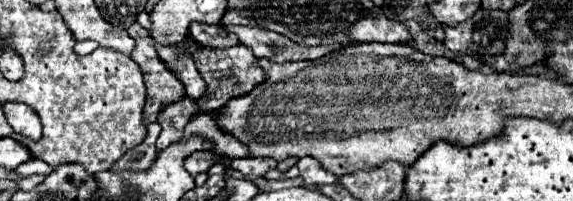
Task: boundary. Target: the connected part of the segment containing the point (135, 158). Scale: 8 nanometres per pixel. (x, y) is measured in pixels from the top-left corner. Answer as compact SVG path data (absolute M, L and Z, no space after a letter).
M150 123L148 125L148 135L146 139L136 145L134 149L130 149L114 167L112 171L120 171L120 169L134 169L134 171L146 171L154 161L156 161L156 135L160 133L160 125L158 123Z

